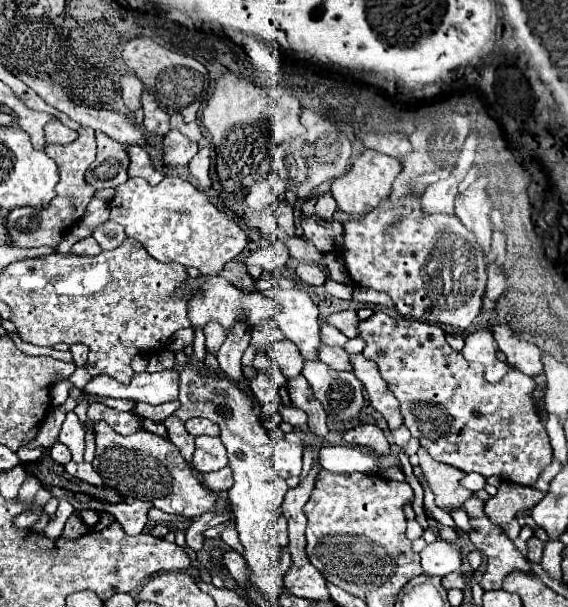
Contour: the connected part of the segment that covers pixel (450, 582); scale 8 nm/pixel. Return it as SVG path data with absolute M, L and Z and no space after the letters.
M461 572L447 574L447 576L441 578L441 582L443 582L443 588L445 588L445 590L449 590L449 588L459 588L459 590L463 590L463 588L465 588L465 580L463 580L463 574L461 574Z

